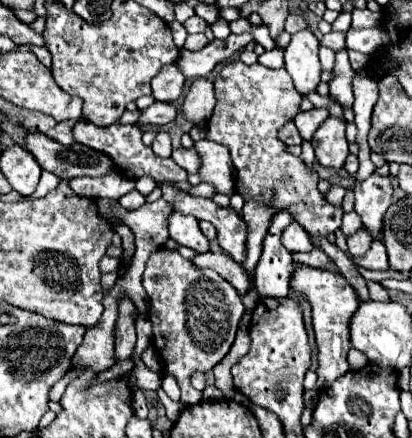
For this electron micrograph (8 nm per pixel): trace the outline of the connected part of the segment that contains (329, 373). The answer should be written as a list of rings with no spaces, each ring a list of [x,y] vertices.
[[[296,263],[296,269],[292,271],[290,289],[298,297],[304,297],[312,307],[312,327],[314,327],[316,345],[318,345],[318,369],[316,369],[318,381],[316,381],[316,387],[326,389],[348,371],[348,361],[346,361],[346,353],[350,349],[348,321],[350,321],[350,315],[358,309],[358,297],[340,273],[336,273],[332,269],[324,269],[324,271],[314,269],[314,267],[308,267],[302,263]]]

